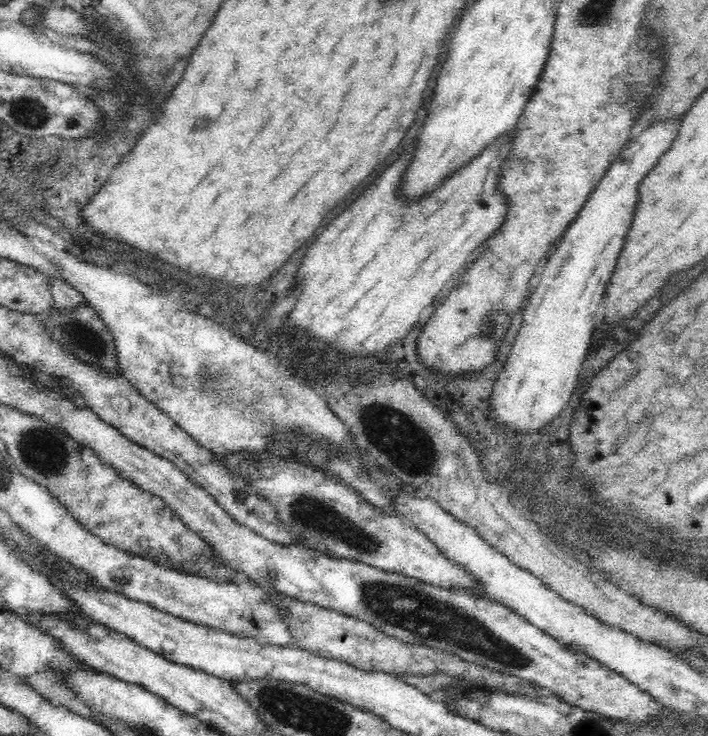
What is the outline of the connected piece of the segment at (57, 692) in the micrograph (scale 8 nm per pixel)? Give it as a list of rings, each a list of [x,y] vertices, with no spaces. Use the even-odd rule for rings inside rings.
[[[36,673],[24,679],[26,683],[30,683],[36,691],[42,693],[42,696],[52,701],[52,703],[60,704],[72,710],[82,717],[89,718],[91,712],[83,704],[75,699],[73,692],[69,692],[63,685],[61,680],[57,680],[53,674]]]

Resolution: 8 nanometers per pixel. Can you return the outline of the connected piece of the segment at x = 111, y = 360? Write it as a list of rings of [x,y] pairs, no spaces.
[[[87,302],[68,308],[68,310],[61,310],[55,306],[50,306],[48,310],[40,312],[36,316],[44,318],[41,319],[46,335],[64,351],[64,353],[71,354],[74,360],[79,360],[84,364],[88,364],[92,368],[99,370],[101,374],[120,374],[120,361],[118,361],[117,351],[115,348],[115,337],[110,327],[99,316],[97,311],[89,306]]]

